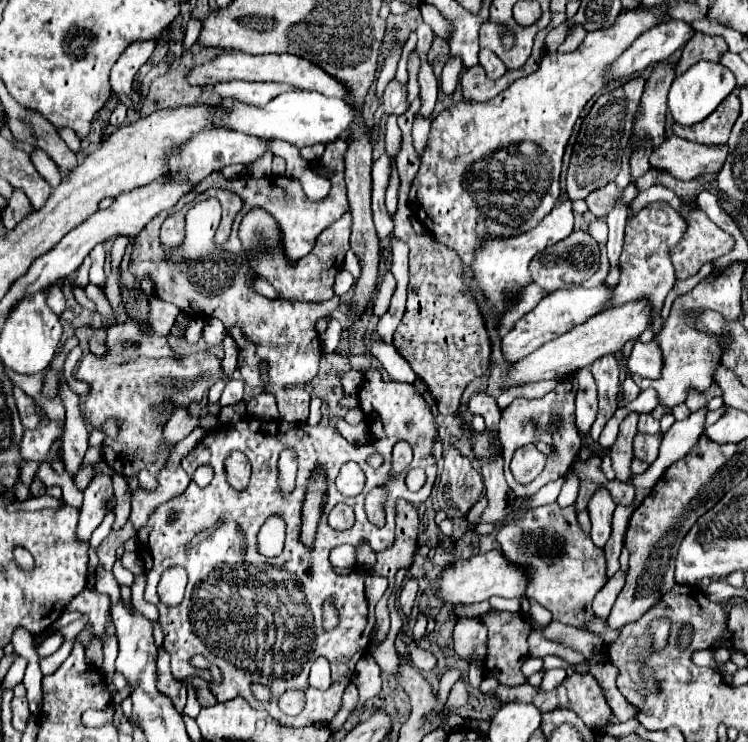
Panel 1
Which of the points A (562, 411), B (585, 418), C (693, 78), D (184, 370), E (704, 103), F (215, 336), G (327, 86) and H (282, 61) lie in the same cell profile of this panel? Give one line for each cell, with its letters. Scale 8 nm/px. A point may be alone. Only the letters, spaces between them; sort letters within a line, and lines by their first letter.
A
B
C E
D
F
G H

